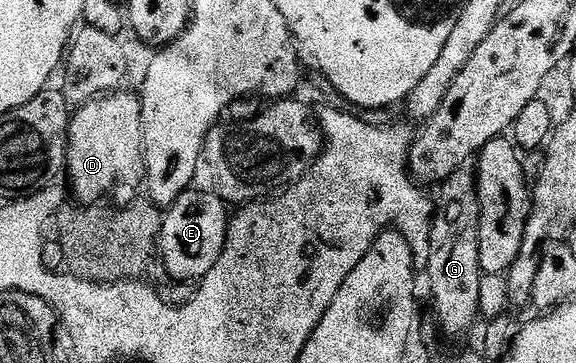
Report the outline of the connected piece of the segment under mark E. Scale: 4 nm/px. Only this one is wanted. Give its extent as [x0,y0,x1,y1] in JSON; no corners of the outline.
[158,187,230,282]

